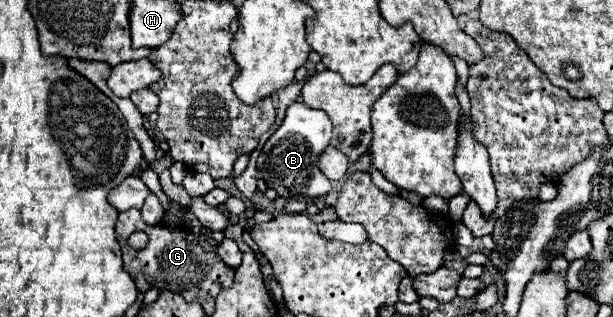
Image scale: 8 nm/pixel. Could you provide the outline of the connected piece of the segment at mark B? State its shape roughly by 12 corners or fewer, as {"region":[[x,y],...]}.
{"region":[[293,102],[257,170],[279,196],[323,196],[331,140],[321,110]]}

